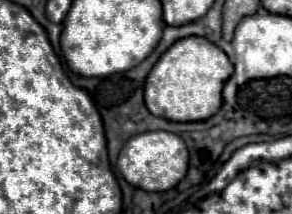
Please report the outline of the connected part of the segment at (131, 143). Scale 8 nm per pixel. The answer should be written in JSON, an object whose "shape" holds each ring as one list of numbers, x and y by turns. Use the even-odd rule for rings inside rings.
{"shape":[[147,131,131,137,117,159,117,169,129,185,143,191,169,191,187,175,189,153,185,141,169,131]]}

